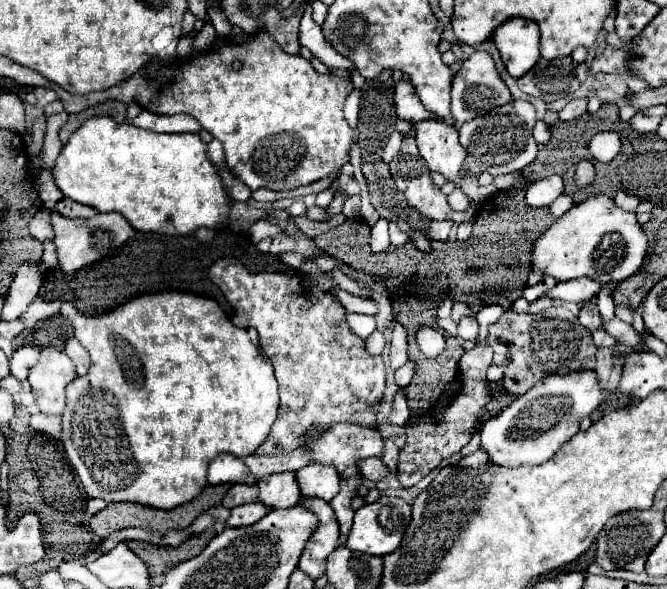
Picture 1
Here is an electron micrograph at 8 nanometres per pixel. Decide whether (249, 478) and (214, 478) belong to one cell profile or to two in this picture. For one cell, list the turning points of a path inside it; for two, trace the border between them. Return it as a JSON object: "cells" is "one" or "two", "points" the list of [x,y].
{"cells":"one","points":[[234,472]]}

